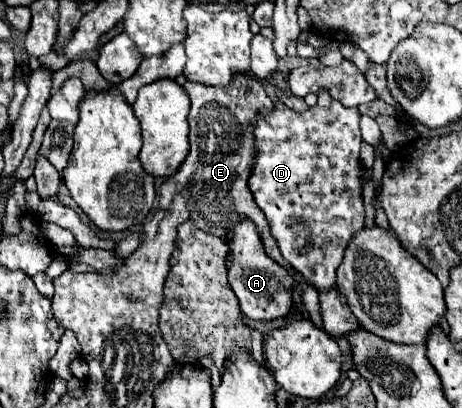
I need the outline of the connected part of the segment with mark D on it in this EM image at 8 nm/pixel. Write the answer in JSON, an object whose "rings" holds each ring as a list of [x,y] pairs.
{"rings":[[[328,93],[318,95],[318,103],[304,113],[296,113],[282,103],[266,115],[256,117],[254,141],[256,153],[248,179],[248,187],[256,205],[270,221],[270,229],[278,241],[282,257],[310,279],[318,291],[332,289],[336,285],[336,269],[342,261],[342,253],[354,233],[364,227],[364,201],[362,201],[362,163],[360,163],[360,111],[356,107],[344,107]]]}

